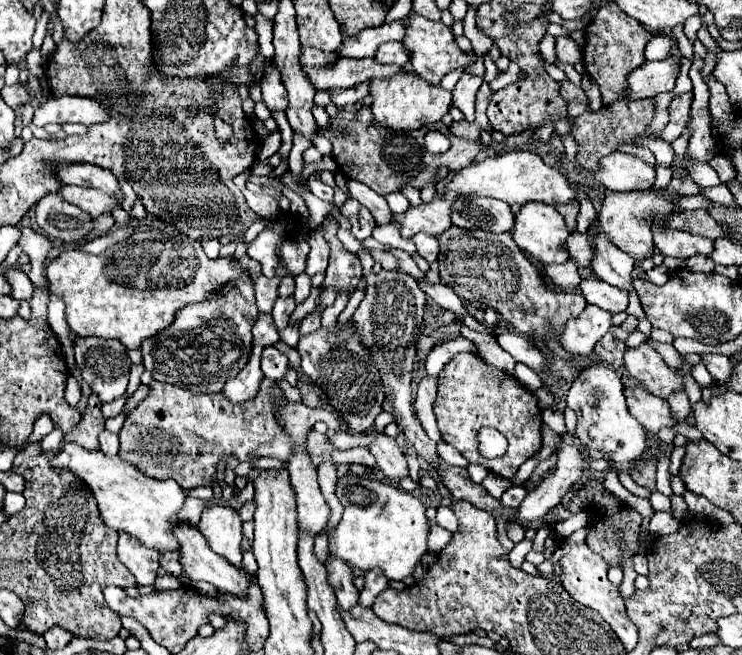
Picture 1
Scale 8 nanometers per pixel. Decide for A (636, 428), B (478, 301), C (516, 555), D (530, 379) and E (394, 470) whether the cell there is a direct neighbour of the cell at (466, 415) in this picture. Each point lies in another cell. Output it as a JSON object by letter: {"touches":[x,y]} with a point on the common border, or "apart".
{"A":"apart","B":"apart","C":"apart","D":{"touches":[522,383]},"E":"apart"}

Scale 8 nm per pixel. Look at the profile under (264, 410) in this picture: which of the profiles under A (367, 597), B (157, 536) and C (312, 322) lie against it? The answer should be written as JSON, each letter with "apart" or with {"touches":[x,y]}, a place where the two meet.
{"A":"apart","B":{"touches":[149,476]},"C":"apart"}

